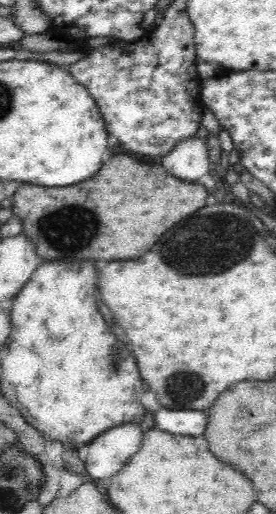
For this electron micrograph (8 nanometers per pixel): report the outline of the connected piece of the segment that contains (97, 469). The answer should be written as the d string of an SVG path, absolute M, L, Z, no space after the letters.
M120 424L116 428L110 428L101 433L87 445L89 452L85 460L85 466L88 475L92 479L106 479L116 475L128 461L128 457L138 451L144 433L140 424Z

